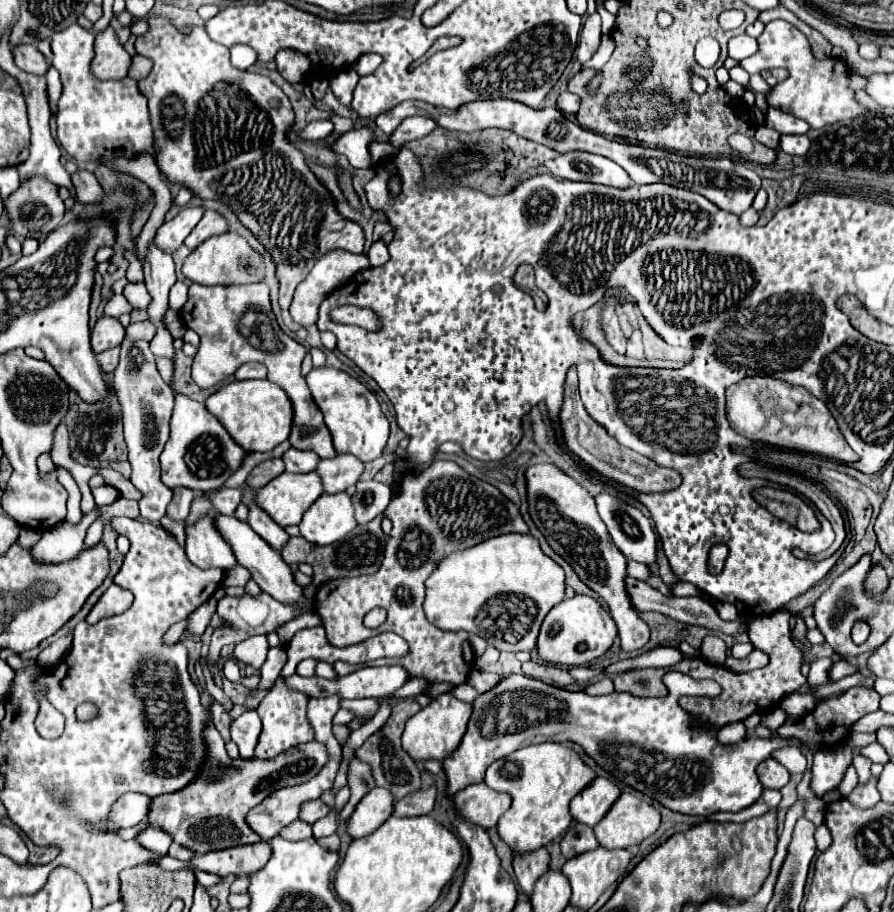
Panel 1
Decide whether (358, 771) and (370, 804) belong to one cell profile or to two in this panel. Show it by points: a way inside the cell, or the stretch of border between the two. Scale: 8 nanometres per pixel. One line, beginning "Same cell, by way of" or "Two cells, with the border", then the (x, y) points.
Two cells, with the border (347, 822), (354, 813), (356, 806), (361, 802), (361, 799), (368, 795), (369, 791), (376, 786)

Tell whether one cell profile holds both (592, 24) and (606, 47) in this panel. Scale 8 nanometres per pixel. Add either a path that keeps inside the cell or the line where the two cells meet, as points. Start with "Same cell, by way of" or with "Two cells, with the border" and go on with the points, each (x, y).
Two cells, with the border (582, 64), (589, 62), (593, 58), (593, 55), (595, 55), (597, 49), (599, 48), (602, 35)

